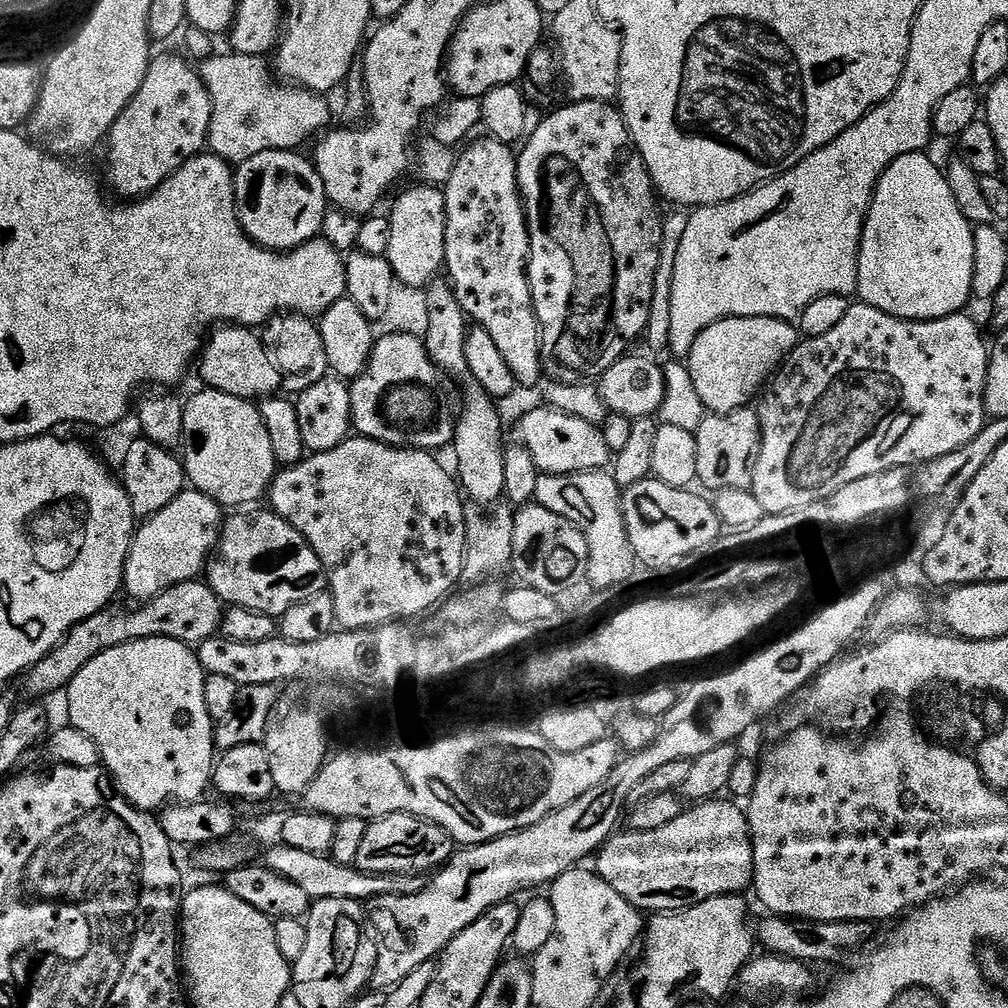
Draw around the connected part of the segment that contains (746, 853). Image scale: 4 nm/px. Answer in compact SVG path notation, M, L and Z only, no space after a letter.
M724 798L697 803L674 818L674 822L656 830L624 830L624 833L621 831L613 835L599 849L595 857L595 871L599 872L606 883L614 886L622 898L626 898L645 914L677 912L715 896L743 893L743 888L747 889L752 883L752 838L748 831L748 818L741 805L739 808L736 804L727 804L720 799Z

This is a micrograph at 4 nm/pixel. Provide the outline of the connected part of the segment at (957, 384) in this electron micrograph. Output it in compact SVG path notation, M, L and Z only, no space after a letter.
M856 302L856 305L833 328L826 329L821 336L812 336L809 340L801 339L797 343L796 349L776 369L772 379L763 389L758 400L762 434L761 446L754 466L753 482L750 489L754 498L762 504L765 514L773 511L781 514L785 513L787 509L797 509L798 506L830 498L840 487L844 487L856 479L882 474L892 468L907 469L911 466L910 464L927 465L934 459L942 458L943 455L966 446L986 427L984 391L988 381L989 355L989 341L984 341L979 326L964 312L956 312L952 316L937 320L899 320L898 317L886 314L874 306Z

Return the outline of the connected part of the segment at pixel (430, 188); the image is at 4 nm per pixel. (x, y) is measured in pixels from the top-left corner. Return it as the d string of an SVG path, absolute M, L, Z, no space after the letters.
M425 182L417 185L417 188L406 189L392 204L392 217L388 220L386 259L401 285L423 289L432 284L444 268L446 202L439 187Z

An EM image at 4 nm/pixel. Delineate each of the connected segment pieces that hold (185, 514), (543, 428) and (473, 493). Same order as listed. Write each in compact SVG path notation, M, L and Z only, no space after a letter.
M185 490L178 498L174 498L174 502L170 502L170 506L147 517L135 529L132 544L128 548L123 591L128 591L136 602L143 602L153 600L170 586L197 579L205 571L208 558L220 539L220 512L221 505L211 497L195 490Z
M551 406L543 407L536 408L533 412L528 412L521 418L520 425L516 428L515 437L533 456L533 460L541 473L561 476L562 474L574 474L575 472L599 472L609 467L614 454L610 450L610 446L606 446L603 431L593 421L583 420L565 412L557 412Z
M474 390L463 414L457 417L456 432L453 436L452 451L456 456L454 467L459 485L467 499L477 507L495 505L504 494L504 444L502 422L493 404L493 399L484 392Z

